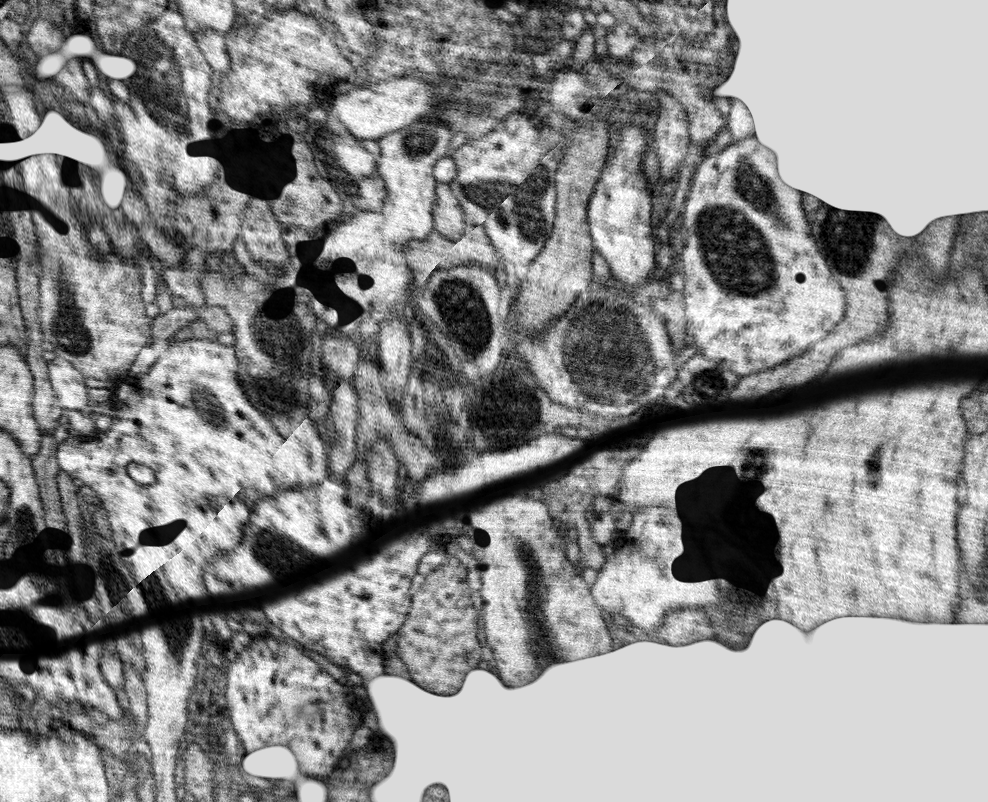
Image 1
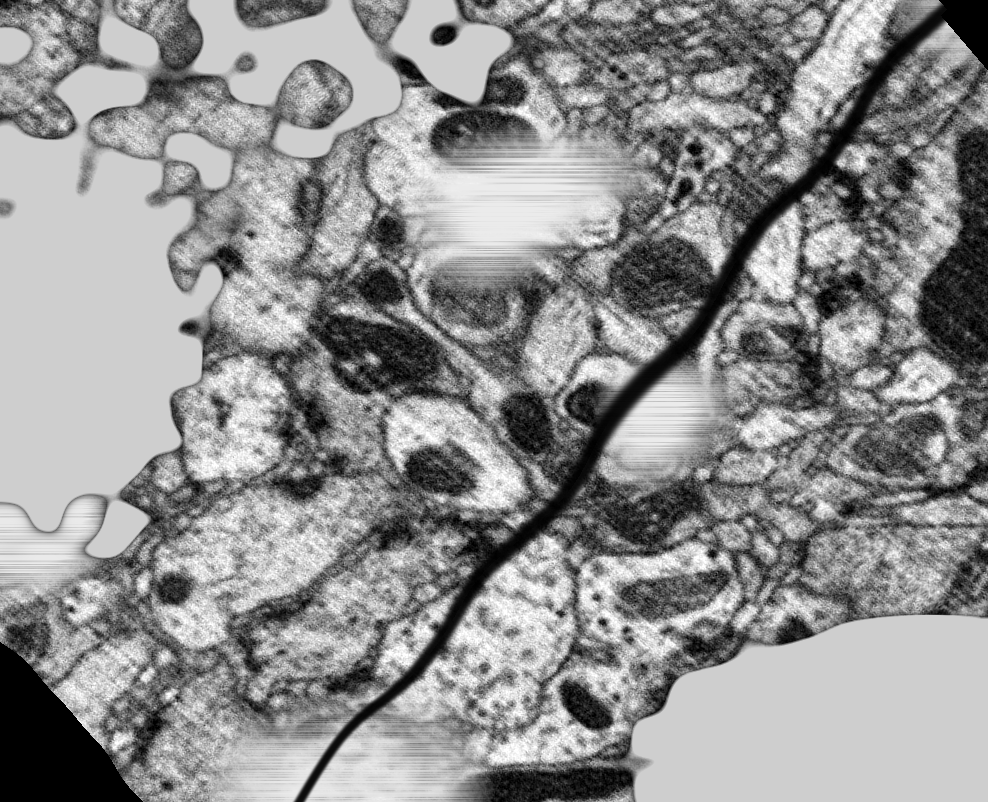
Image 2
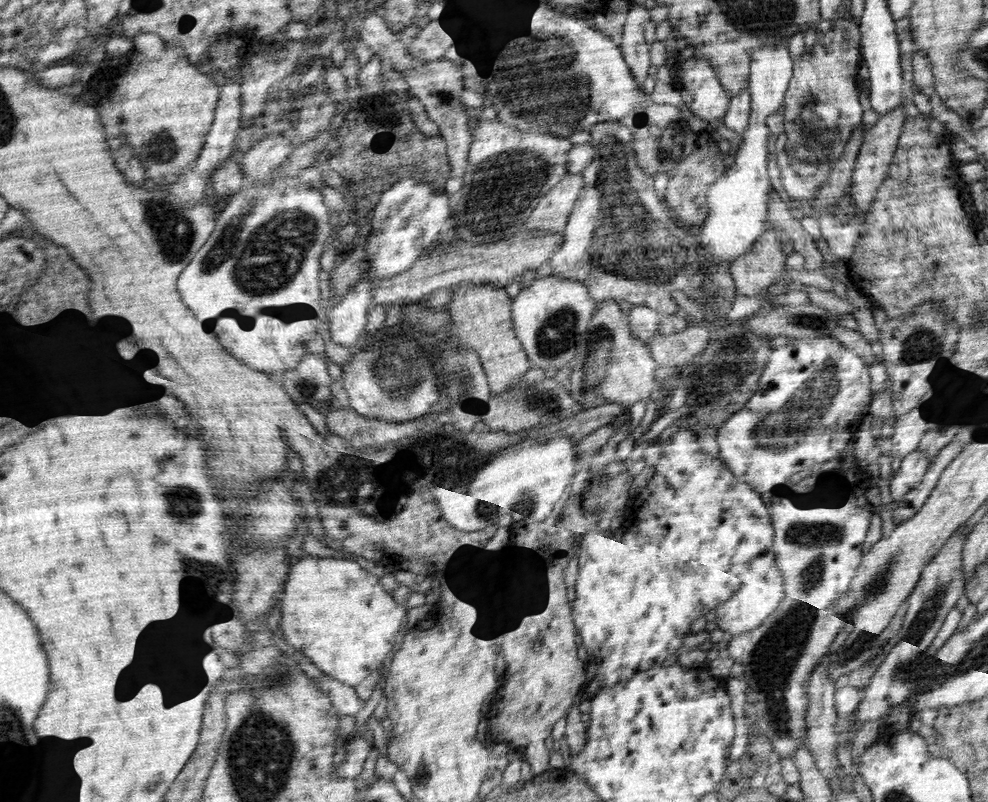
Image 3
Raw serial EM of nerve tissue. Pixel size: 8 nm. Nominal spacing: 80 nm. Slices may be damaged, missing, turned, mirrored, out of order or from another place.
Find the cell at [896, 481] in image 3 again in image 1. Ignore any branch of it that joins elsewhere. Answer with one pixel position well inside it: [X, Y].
[211, 439]

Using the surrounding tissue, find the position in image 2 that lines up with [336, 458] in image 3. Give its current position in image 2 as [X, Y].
[364, 319]

